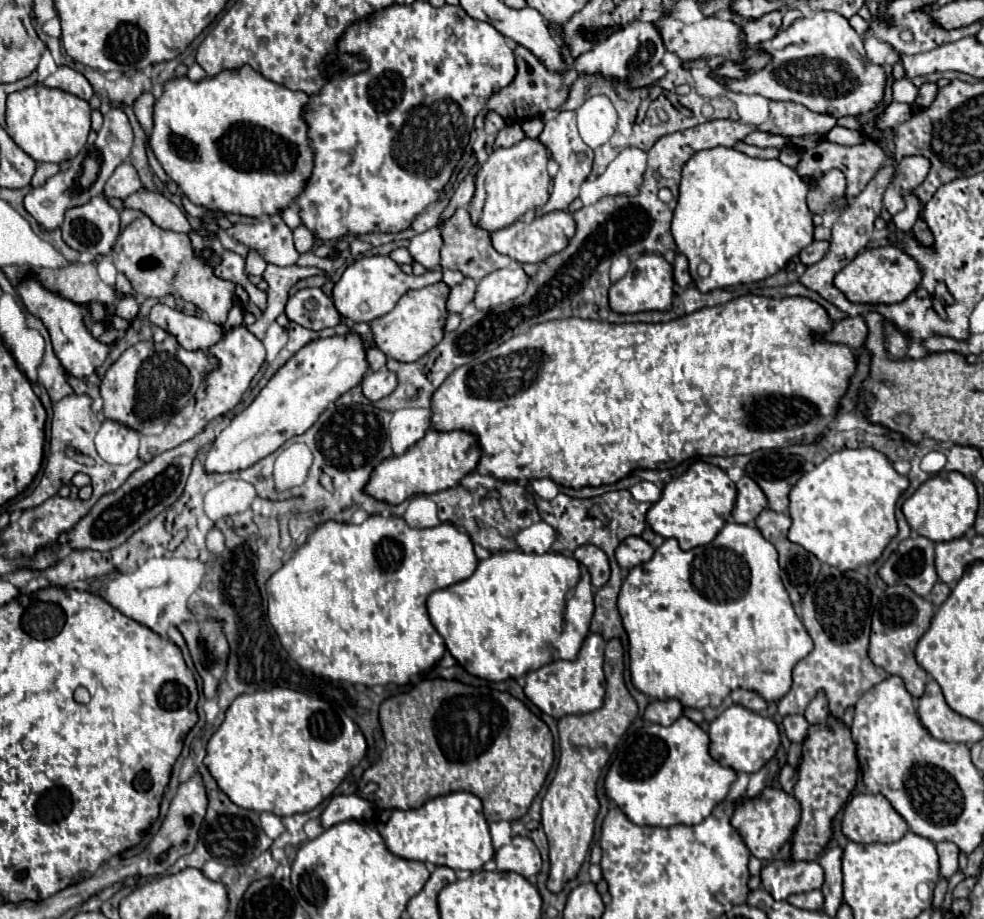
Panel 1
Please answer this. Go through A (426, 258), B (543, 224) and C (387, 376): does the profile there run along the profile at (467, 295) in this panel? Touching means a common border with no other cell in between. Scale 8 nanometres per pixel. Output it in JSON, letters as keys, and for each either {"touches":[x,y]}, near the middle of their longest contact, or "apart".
{"A":"apart","B":"apart","C":"apart"}

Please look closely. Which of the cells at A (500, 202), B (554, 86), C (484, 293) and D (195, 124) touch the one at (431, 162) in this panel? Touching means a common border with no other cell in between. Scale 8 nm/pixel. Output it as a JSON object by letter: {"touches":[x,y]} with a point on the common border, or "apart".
{"A":"apart","B":{"touches":[499,89]},"C":"apart","D":{"touches":[310,149]}}

